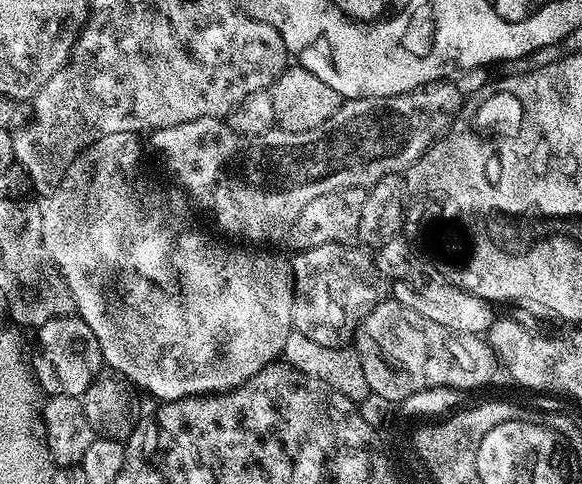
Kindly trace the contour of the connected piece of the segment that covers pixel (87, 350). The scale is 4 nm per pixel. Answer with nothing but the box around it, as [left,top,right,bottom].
[30,315,102,397]

